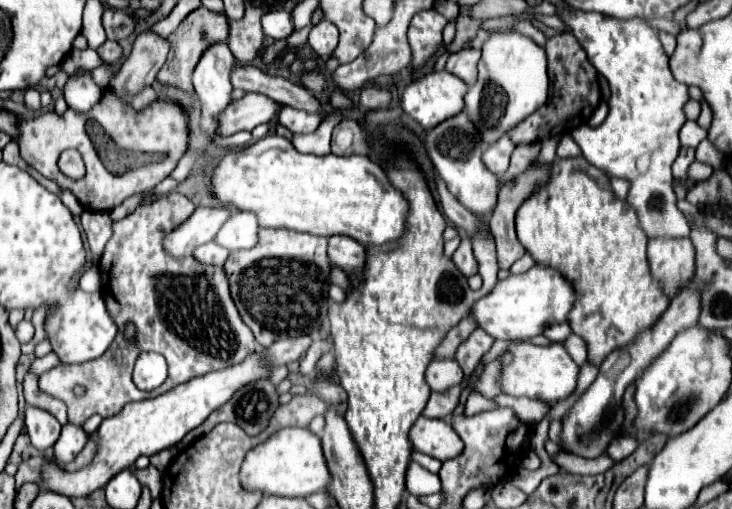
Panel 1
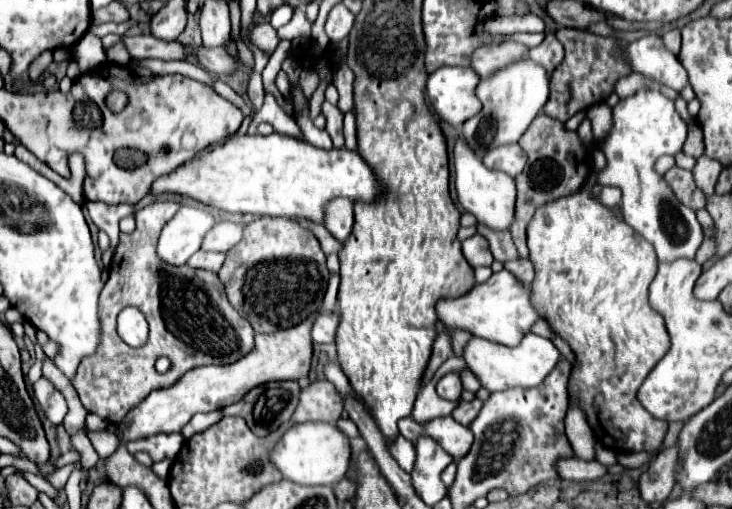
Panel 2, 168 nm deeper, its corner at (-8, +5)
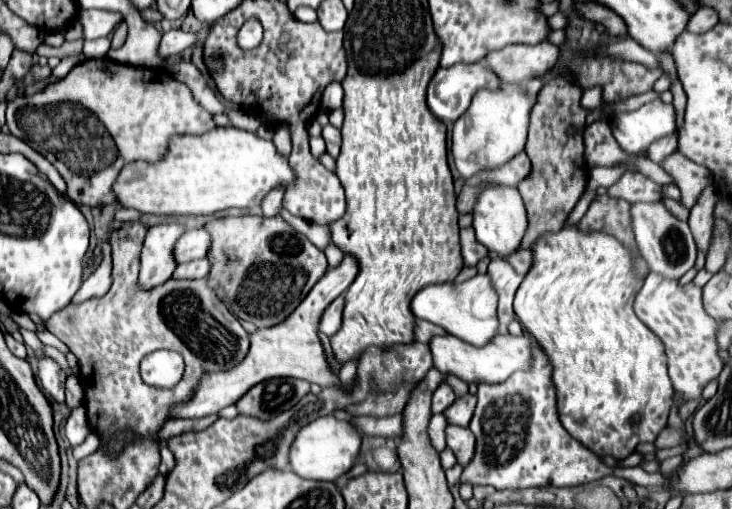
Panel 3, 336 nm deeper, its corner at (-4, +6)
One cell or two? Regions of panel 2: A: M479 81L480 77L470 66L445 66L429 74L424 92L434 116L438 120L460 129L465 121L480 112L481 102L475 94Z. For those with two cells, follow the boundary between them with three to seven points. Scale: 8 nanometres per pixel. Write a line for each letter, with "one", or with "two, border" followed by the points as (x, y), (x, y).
A: one

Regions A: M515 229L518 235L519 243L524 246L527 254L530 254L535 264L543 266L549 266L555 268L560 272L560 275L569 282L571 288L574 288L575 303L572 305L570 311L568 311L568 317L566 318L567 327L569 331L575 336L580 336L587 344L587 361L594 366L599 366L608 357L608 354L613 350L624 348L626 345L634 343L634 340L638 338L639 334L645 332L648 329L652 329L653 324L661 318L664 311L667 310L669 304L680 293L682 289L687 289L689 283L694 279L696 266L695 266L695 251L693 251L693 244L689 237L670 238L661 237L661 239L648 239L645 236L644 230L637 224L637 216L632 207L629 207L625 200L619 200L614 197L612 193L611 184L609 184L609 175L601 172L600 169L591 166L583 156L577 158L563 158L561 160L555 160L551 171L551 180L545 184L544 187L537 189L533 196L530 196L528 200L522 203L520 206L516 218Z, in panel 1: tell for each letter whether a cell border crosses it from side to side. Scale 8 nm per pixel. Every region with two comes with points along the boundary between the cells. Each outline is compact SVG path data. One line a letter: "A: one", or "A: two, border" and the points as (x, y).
A: two, border (649, 239), (646, 245), (649, 273), (657, 287), (671, 300)

